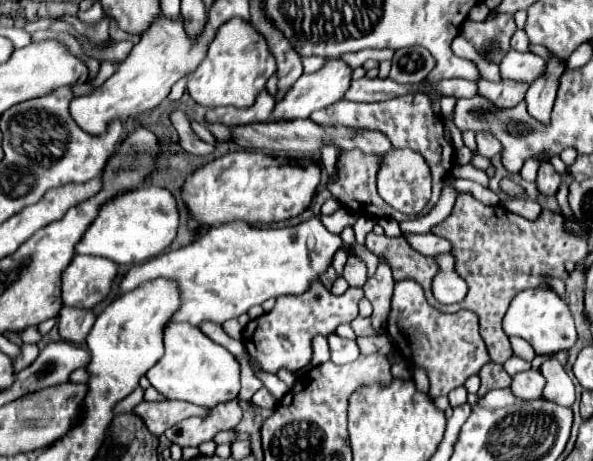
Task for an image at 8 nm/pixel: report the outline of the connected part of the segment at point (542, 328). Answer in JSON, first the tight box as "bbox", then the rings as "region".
{"bbox":[503,290,577,356],"region":[[[553,290],[519,292],[511,300],[511,304],[503,316],[503,332],[507,336],[519,336],[519,338],[527,340],[533,346],[535,354],[539,354],[539,356],[551,356],[561,350],[569,350],[577,340],[573,316],[571,316],[567,304]]]}

